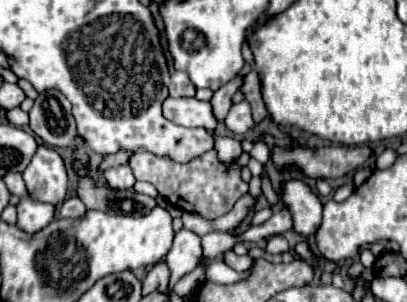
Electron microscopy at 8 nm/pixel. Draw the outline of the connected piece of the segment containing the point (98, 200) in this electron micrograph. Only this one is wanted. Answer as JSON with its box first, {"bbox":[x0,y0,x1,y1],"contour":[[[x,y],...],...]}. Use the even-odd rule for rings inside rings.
{"bbox":[78,177,156,215],"contour":[[[82,177],[78,183],[78,197],[84,201],[88,209],[100,209],[106,211],[108,215],[148,215],[156,207],[156,199],[148,195],[134,193],[132,189],[128,191],[114,191],[110,187],[96,187],[94,181],[88,177]]]}

